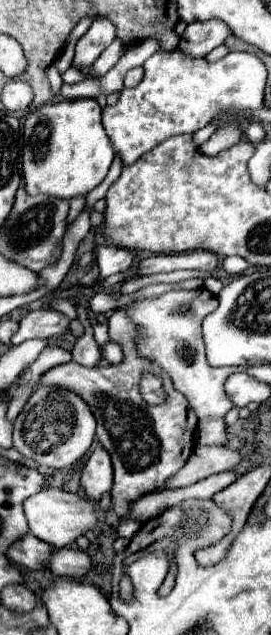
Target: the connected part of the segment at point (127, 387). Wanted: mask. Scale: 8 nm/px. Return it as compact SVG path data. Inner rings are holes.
M125 308L115 310L109 318L109 338L121 346L123 362L95 368L87 368L77 362L59 364L47 370L33 388L33 390L41 386L67 388L79 394L93 410L99 430L97 438L113 458L111 508L120 520L127 520L130 507L135 501L149 492L161 490L165 482L183 468L183 464L193 452L193 434L195 434L195 430L187 432L185 426L187 420L197 420L195 412L187 404L187 398L183 398L173 386L171 390L167 390L167 400L159 406L151 406L141 398L139 392L141 376L145 372L161 374L161 368L135 352L133 344L135 332L137 330L133 322L127 318Z

